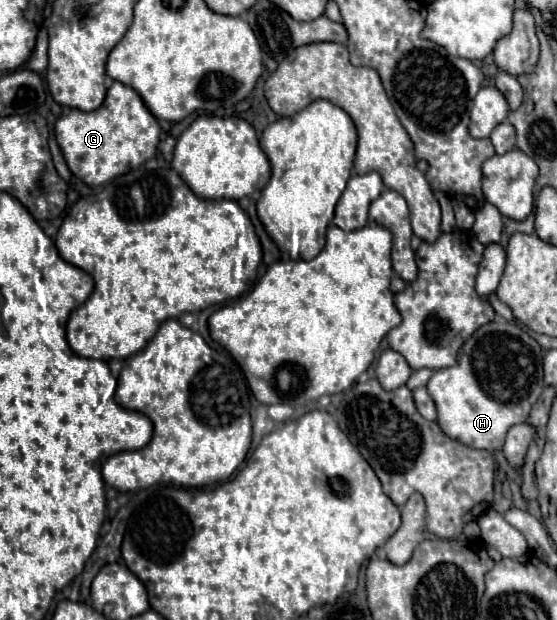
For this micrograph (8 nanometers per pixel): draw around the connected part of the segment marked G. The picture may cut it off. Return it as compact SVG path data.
M121 82L111 84L101 108L93 112L71 110L55 122L55 138L69 170L89 186L101 186L153 158L157 154L159 132L161 128L141 96Z

